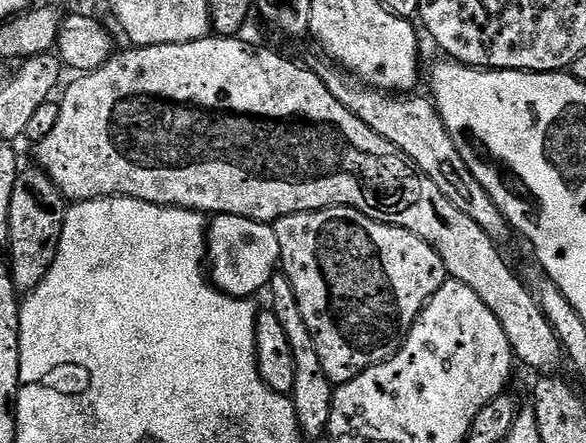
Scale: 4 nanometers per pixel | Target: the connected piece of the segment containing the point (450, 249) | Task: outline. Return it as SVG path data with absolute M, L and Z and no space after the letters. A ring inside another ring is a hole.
M210 34L198 40L178 44L129 46L126 52L118 51L106 64L99 66L94 72L78 75L74 79L77 81L66 90L65 100L60 101L59 122L55 125L55 130L51 130L47 138L36 141L36 163L44 168L51 180L55 182L61 195L69 202L98 200L104 196L126 196L158 204L164 208L176 206L190 208L193 212L202 214L235 214L257 220L260 224L273 224L284 216L300 212L318 212L324 208L347 207L359 210L367 218L377 220L381 224L402 228L423 238L423 242L427 242L437 251L439 258L443 258L443 266L448 279L458 280L471 286L471 290L479 294L483 306L487 306L487 310L491 310L491 314L499 318L499 326L503 326L503 334L507 334L507 342L511 346L514 357L520 363L522 360L527 367L534 368L537 374L552 373L553 367L560 360L562 363L563 360L563 349L559 338L547 322L528 284L520 275L516 276L509 269L508 262L501 257L501 252L497 249L500 248L498 241L489 237L483 230L483 226L479 226L479 222L467 218L463 210L454 206L447 198L447 194L443 194L443 190L439 190L439 186L435 186L435 182L431 182L427 174L420 172L415 162L411 162L411 158L407 158L398 148L391 146L387 138L379 138L379 134L375 134L375 130L371 130L367 122L359 122L359 118L355 118L355 114L351 114L351 110L347 110L347 106L343 106L343 102L339 102L339 98L331 94L331 90L327 90L324 82L317 77L316 71L309 69L308 72L307 69L300 68L295 61L288 60L287 57L280 56L279 53L272 52L269 48L256 48L255 45L248 44L247 41L241 39L237 36Z

